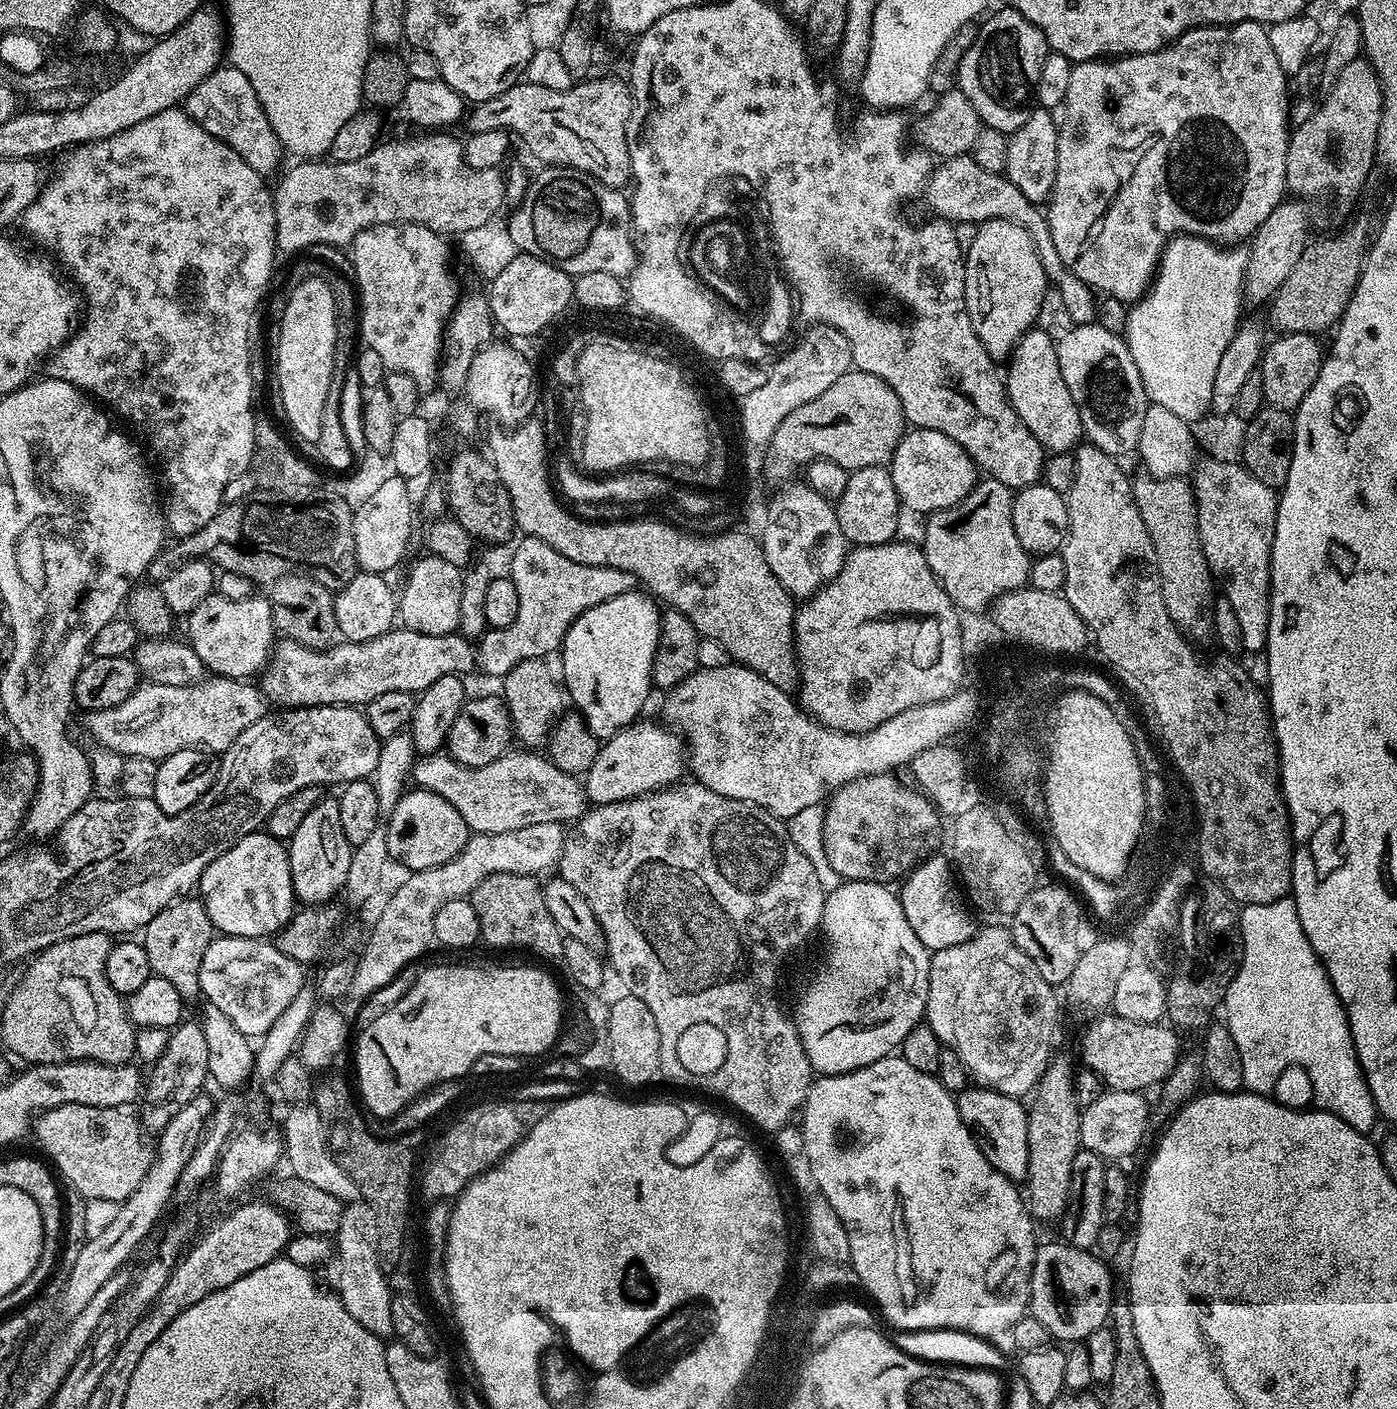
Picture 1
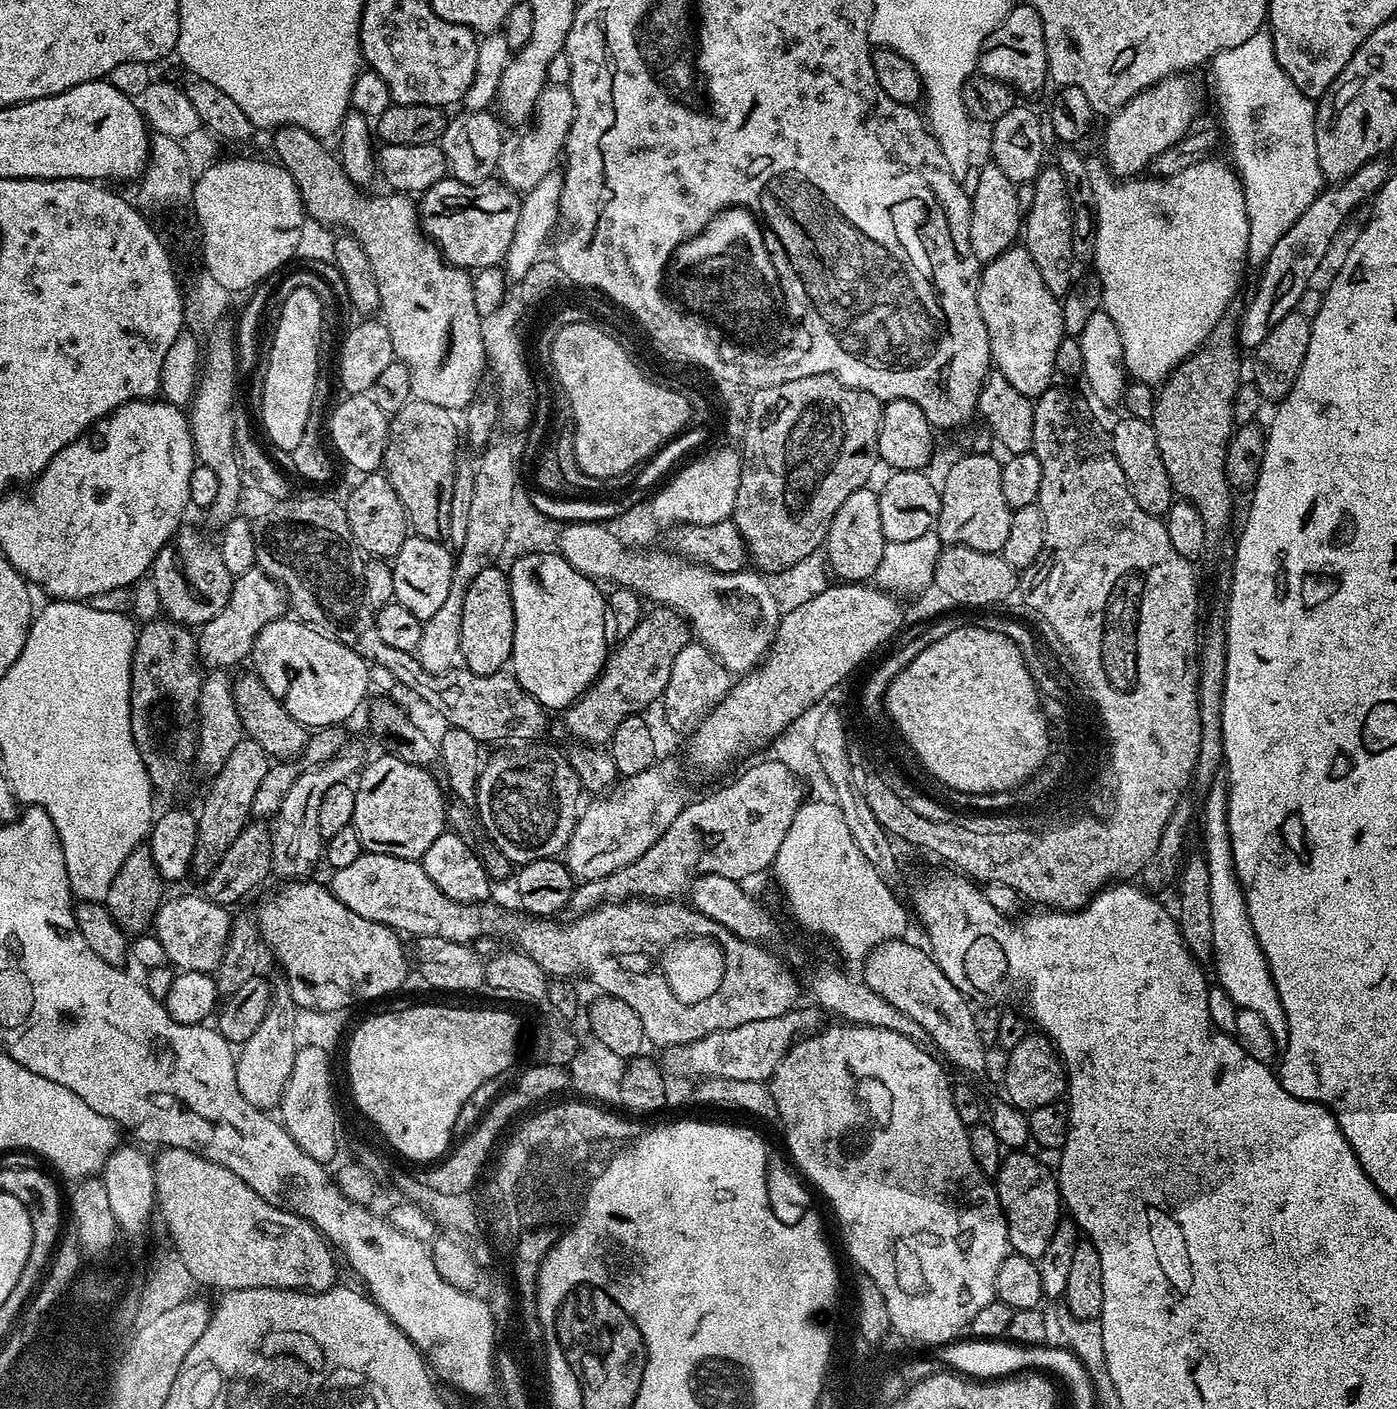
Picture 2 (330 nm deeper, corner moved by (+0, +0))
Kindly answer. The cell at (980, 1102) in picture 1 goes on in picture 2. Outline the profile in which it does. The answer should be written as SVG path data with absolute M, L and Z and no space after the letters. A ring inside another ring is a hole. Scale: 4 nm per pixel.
M1012 1150L1005 1155L994 1178L998 1202L1004 1211L1008 1227L1008 1247L1017 1256L1039 1262L1054 1238L1054 1230L1062 1219L1062 1201L1057 1177L1028 1150Z

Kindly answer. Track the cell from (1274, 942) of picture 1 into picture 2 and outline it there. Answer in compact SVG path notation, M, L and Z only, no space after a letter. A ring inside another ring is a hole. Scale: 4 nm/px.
M1221 770L1214 776L1211 786L1205 793L1202 820L1202 855L1207 862L1210 875L1210 918L1213 919L1214 933L1212 962L1216 964L1216 974L1221 986L1236 1004L1235 1007L1247 1007L1258 1012L1268 1024L1277 1047L1282 1048L1288 1043L1288 1023L1265 955L1258 946L1253 926L1250 924L1249 914L1245 908L1245 896L1234 870L1233 848L1230 846L1229 834L1228 796L1229 774L1226 770Z

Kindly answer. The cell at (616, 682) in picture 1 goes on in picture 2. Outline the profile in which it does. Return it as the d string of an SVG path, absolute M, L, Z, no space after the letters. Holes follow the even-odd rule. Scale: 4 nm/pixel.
M547 551L543 554L526 555L519 557L510 565L508 572L508 584L512 587L512 601L514 602L514 646L512 647L512 658L510 661L510 671L515 676L517 682L525 691L536 699L545 710L563 710L568 705L574 703L587 688L596 681L596 677L604 671L604 662L608 658L610 643L608 644L608 632L610 636L610 624L606 619L606 596L595 588L589 577L584 576L574 568L562 555L555 551Z

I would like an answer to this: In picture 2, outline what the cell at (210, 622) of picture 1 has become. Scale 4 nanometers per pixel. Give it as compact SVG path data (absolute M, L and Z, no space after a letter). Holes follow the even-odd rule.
M281 618L262 626L252 647L250 664L266 686L266 690L270 690L270 694L274 694L274 698L280 700L280 705L287 710L290 718L294 718L309 730L343 725L345 723L343 720L350 719L359 708L361 711L369 695L367 694L368 671L370 671L368 661L354 654L350 646L295 618Z

